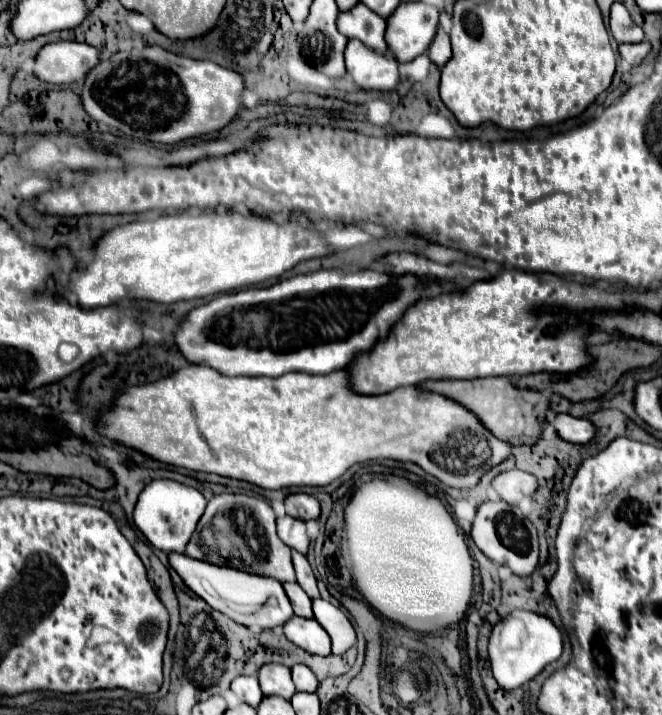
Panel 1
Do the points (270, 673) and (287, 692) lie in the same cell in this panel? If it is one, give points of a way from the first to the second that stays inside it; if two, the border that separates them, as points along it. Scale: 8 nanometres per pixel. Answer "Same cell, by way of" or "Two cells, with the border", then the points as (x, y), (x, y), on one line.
Same cell, by way of (288, 691)

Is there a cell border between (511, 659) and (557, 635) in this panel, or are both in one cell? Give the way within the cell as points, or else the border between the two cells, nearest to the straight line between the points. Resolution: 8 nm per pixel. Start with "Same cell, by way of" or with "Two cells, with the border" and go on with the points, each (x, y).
Same cell, by way of (531, 643)

